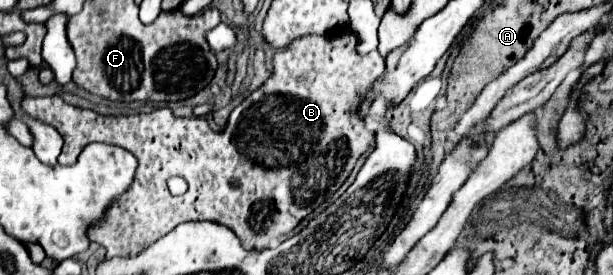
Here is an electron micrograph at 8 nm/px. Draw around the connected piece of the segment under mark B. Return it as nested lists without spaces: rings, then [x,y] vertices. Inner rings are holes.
[[[343,24],[341,28],[337,28],[337,32],[331,32],[331,34],[325,34],[325,36],[301,36],[301,40],[293,40],[293,44],[289,44],[285,50],[277,52],[273,56],[273,74],[269,76],[269,80],[263,86],[259,86],[253,94],[249,94],[245,98],[245,102],[241,102],[231,112],[229,122],[227,122],[223,132],[213,132],[209,128],[209,124],[203,122],[203,118],[175,118],[169,108],[157,108],[157,110],[147,112],[147,114],[131,114],[131,116],[101,116],[101,114],[95,114],[91,110],[75,108],[75,106],[63,102],[63,98],[59,94],[47,96],[47,98],[33,98],[33,96],[27,98],[25,96],[23,102],[21,102],[21,108],[25,110],[27,116],[37,118],[37,120],[45,120],[45,124],[51,124],[63,136],[65,144],[63,144],[63,150],[59,154],[59,164],[75,164],[75,160],[81,154],[81,150],[87,144],[91,144],[91,142],[103,142],[103,144],[115,144],[115,146],[127,148],[137,158],[137,172],[133,176],[133,184],[129,186],[129,192],[125,192],[125,196],[119,196],[113,204],[109,204],[109,212],[99,220],[99,224],[93,224],[89,228],[89,240],[105,246],[109,258],[111,256],[135,256],[141,250],[145,250],[147,246],[151,246],[155,240],[159,240],[161,236],[169,234],[177,224],[189,222],[189,220],[211,220],[211,222],[223,224],[223,226],[227,226],[227,228],[231,228],[235,232],[235,236],[239,238],[239,242],[241,242],[241,246],[245,250],[263,250],[263,248],[267,248],[269,242],[287,236],[307,214],[311,214],[313,208],[317,208],[327,196],[331,196],[347,180],[347,176],[353,170],[353,166],[359,160],[359,156],[375,140],[375,136],[365,130],[363,120],[357,118],[357,106],[359,106],[359,94],[369,90],[373,86],[373,80],[377,80],[383,72],[385,72],[385,60],[381,60],[379,52],[359,54],[357,52],[357,34],[349,28],[349,24]],[[171,176],[181,176],[181,178],[187,180],[189,190],[183,196],[171,196],[169,194],[165,182]]]

